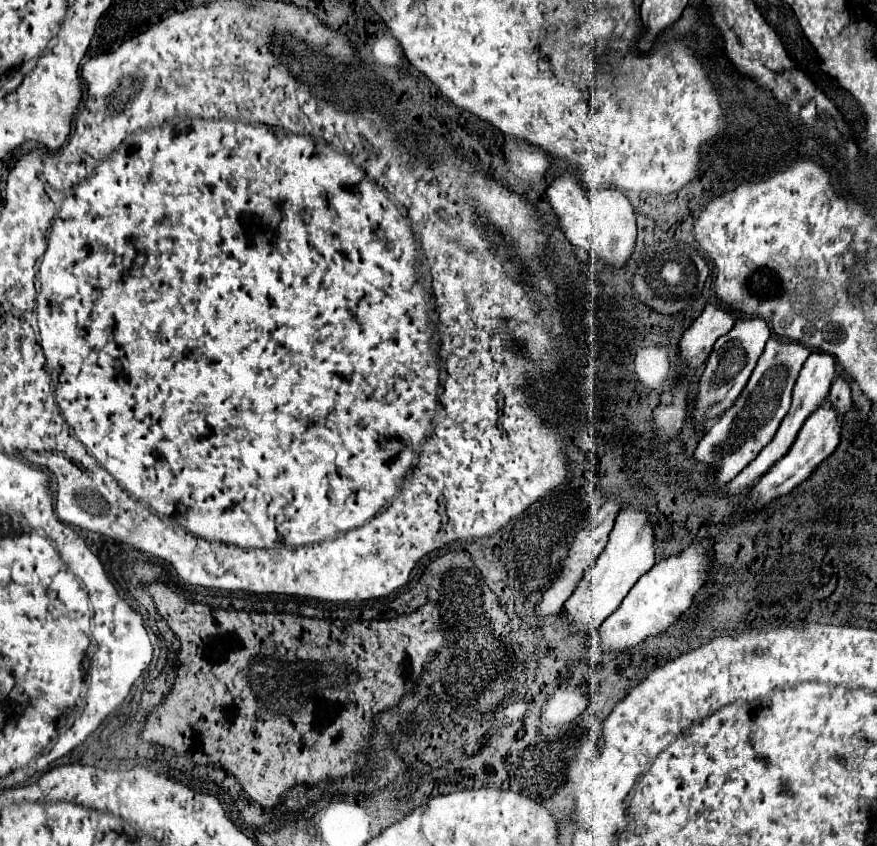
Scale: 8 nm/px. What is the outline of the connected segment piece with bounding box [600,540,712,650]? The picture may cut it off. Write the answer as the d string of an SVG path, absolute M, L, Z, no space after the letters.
M712 540L694 542L682 554L654 564L654 568L646 572L642 580L638 580L636 586L628 592L620 608L604 620L600 628L600 650L624 650L628 646L636 646L644 638L664 632L682 612L686 612L692 604L694 594L708 578L706 570L710 566L710 548Z

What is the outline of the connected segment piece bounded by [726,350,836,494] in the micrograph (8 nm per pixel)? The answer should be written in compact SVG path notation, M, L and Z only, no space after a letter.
M814 350L814 352L808 356L808 360L806 360L806 364L804 364L804 368L802 368L802 372L800 372L800 376L798 376L798 380L796 380L796 386L794 386L792 406L790 406L788 414L784 416L784 420L782 420L782 424L780 424L774 440L756 456L756 460L754 460L750 466L746 466L746 468L726 486L726 492L728 492L728 494L738 494L744 486L750 486L750 484L756 482L758 478L762 478L762 476L790 450L790 446L792 446L794 440L796 440L796 434L800 432L800 428L802 428L802 424L804 424L804 420L826 400L826 394L828 394L830 384L832 384L832 380L834 380L834 372L836 372L836 370L834 370L834 358L832 358L830 354Z

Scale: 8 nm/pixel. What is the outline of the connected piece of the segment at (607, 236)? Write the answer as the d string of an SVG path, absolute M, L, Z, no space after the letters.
M566 170L554 178L546 190L546 196L556 214L560 230L566 234L572 246L582 248L591 258L604 258L612 266L624 266L636 242L636 218L632 204L622 192L588 192L576 174Z

